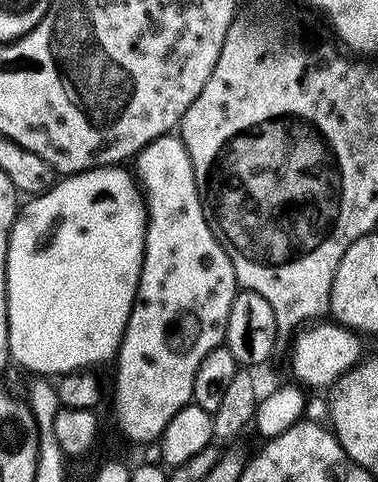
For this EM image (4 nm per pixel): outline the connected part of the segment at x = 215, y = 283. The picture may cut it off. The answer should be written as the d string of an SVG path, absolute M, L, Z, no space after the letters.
M167 134L148 142L133 157L133 164L133 175L146 201L145 253L134 305L114 362L114 424L122 431L124 439L134 444L153 445L172 415L191 403L200 362L225 341L228 314L238 287L231 259L216 242L204 218L192 160L188 158L181 135Z

